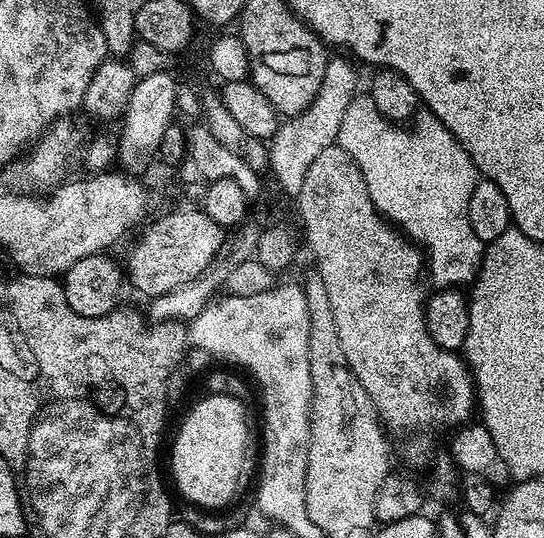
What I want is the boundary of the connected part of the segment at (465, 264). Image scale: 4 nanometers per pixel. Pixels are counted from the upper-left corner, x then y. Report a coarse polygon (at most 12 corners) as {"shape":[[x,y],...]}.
{"shape":[[359,94],[337,144],[437,288],[472,285],[479,179],[434,112]]}

